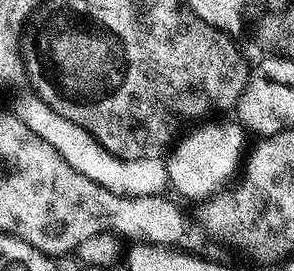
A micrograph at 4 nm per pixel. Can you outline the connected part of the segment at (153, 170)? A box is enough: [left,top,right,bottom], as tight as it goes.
[17,89,168,197]

